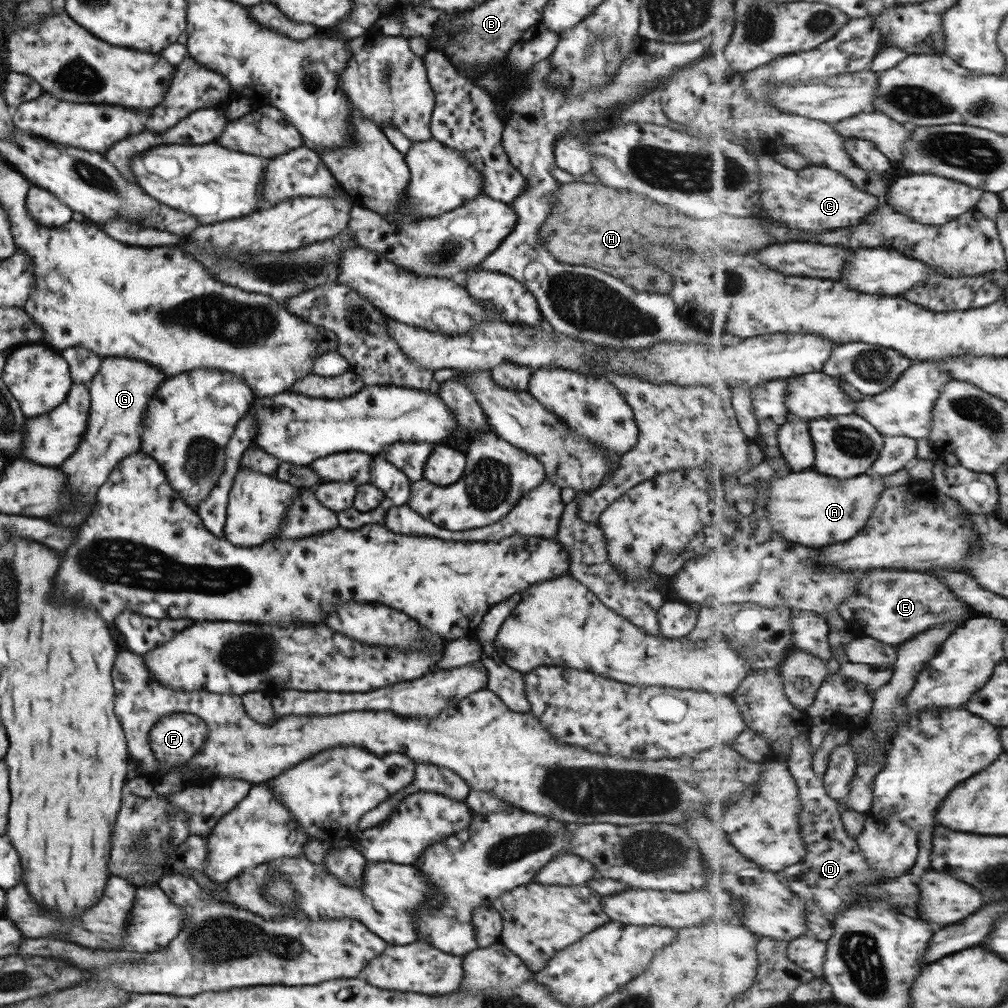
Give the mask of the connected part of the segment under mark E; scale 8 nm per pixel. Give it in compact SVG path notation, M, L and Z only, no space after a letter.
M869 570L861 576L857 590L848 596L839 608L840 614L851 626L865 636L876 638L881 642L898 647L900 644L916 637L920 632L929 630L936 624L944 622L963 622L962 618L973 608L966 602L961 602L937 576L921 574L921 572L901 572L901 570Z

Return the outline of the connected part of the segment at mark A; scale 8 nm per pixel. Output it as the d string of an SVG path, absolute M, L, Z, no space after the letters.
M815 468L792 472L786 477L767 482L769 487L766 509L768 517L771 518L771 526L791 542L799 542L803 546L813 548L845 542L857 536L871 518L879 494L887 488L883 480L875 480L867 474L859 478L839 480L815 472Z

